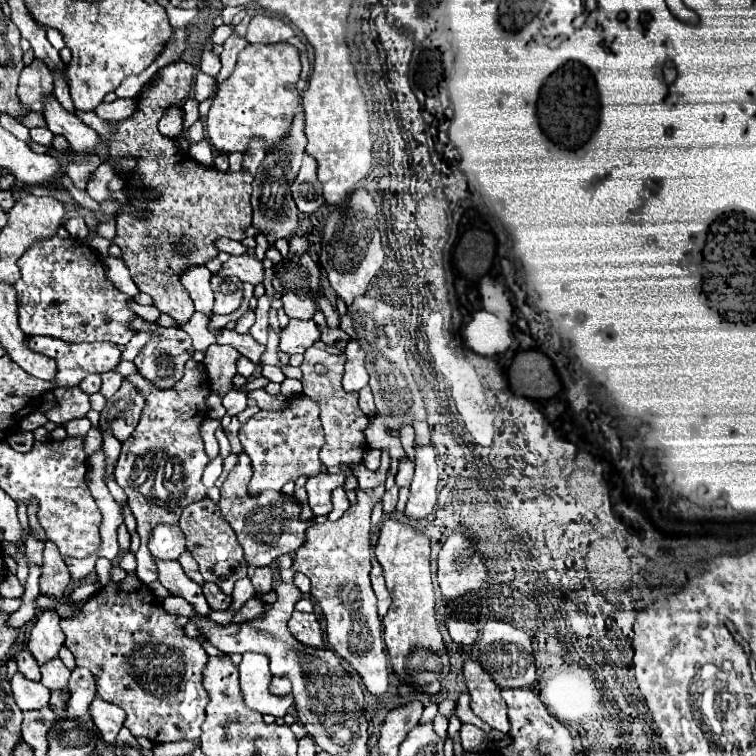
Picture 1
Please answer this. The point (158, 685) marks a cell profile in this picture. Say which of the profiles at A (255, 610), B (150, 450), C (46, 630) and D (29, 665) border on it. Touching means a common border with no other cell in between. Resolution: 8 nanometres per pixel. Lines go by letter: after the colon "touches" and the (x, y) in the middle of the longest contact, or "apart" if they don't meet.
A: apart
B: touches (139, 579)
C: touches (62, 630)
D: apart

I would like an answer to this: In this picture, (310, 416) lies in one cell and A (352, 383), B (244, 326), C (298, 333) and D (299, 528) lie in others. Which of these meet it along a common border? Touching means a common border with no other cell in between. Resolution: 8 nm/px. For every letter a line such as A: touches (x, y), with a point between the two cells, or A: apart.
A: apart
B: apart
C: apart
D: touches (252, 475)

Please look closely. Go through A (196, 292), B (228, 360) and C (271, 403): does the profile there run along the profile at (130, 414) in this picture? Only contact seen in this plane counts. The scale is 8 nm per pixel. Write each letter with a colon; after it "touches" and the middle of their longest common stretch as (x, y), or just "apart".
A: apart
B: apart
C: apart

